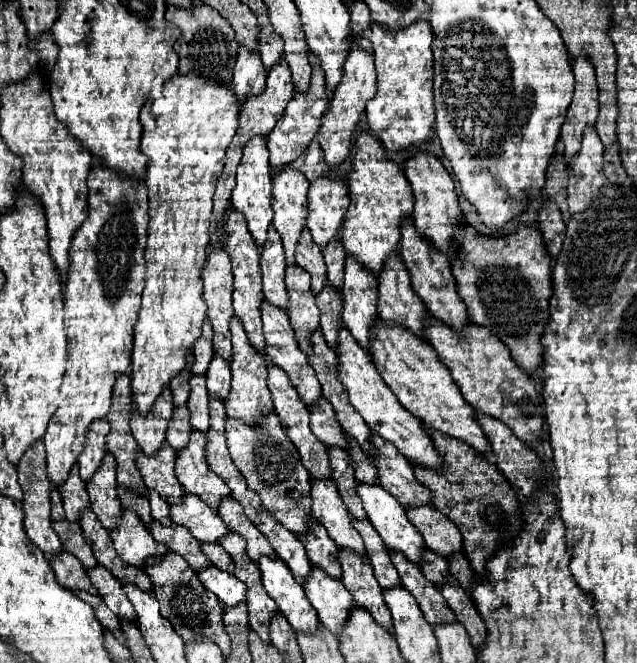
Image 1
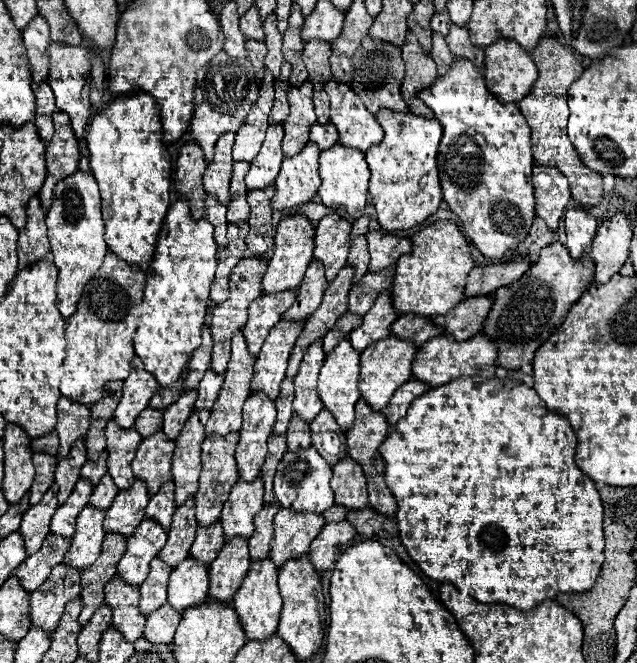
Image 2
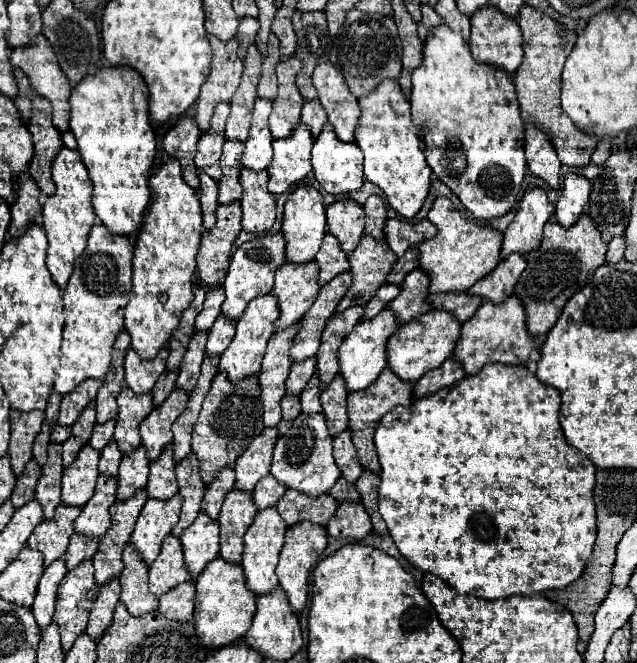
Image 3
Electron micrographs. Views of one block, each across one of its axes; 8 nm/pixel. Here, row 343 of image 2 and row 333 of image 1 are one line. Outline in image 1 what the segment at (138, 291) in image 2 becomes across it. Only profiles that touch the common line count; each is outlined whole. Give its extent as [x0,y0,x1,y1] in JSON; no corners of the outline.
[44,164,148,488]

